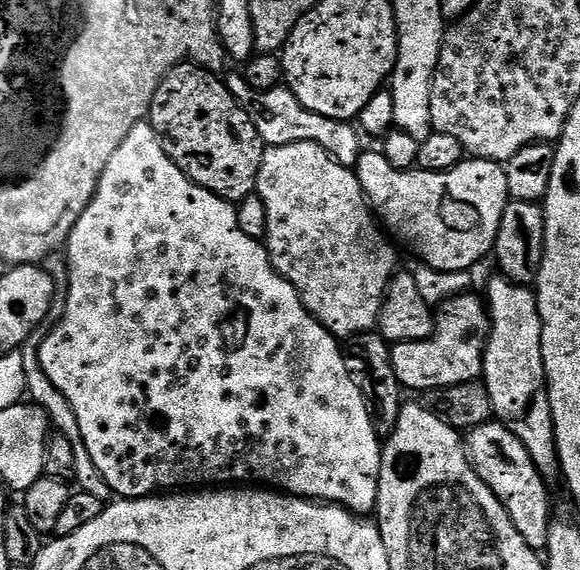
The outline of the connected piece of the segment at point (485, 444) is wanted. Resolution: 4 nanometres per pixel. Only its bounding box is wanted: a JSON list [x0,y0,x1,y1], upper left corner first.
[464,419,552,551]

